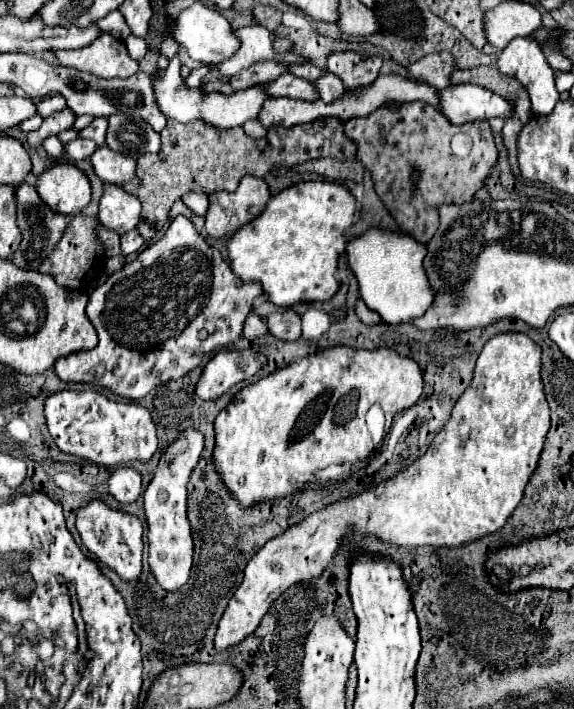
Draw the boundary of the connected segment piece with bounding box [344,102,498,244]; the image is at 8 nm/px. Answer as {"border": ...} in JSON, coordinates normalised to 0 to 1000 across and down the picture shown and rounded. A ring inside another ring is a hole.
{"border":[[[739,144],[700,147],[693,155],[662,150],[638,166],[606,169],[599,175],[599,189],[620,200],[620,226],[645,243],[655,274],[690,307],[697,324],[739,344],[746,344],[763,324],[763,293],[770,288],[822,285],[826,274],[847,262],[847,251],[857,245],[868,228],[868,212],[850,172],[815,172],[791,178],[770,158]],[[718,240],[728,243],[728,254],[718,251]]]}

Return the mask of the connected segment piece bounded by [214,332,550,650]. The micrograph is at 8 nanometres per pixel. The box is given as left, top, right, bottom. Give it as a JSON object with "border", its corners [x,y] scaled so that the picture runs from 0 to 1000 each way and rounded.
{"border":[[[882,468],[850,480],[833,502],[822,542],[798,561],[784,595],[767,606],[767,612],[756,618],[753,629],[732,649],[714,654],[686,674],[659,683],[645,694],[599,702],[561,717],[557,722],[540,725],[523,739],[505,742],[495,753],[463,764],[460,773],[439,784],[439,790],[425,801],[425,821],[418,824],[408,843],[397,849],[390,869],[383,872],[373,911],[380,917],[390,917],[422,906],[449,886],[460,866],[470,860],[477,846],[498,835],[498,829],[557,815],[561,807],[578,798],[585,776],[592,773],[599,759],[634,762],[648,756],[676,770],[693,773],[801,773],[878,745],[913,700],[913,688],[937,657],[951,612],[958,606],[958,578],[941,522],[941,488],[916,471]]]}

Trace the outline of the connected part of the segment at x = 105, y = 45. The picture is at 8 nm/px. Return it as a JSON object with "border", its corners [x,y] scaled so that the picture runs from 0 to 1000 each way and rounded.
{"border":[[[188,45],[174,59],[160,59],[160,65],[146,71],[105,71],[98,82],[108,93],[157,102],[174,110],[223,110],[240,102],[240,87],[230,85],[220,65]]]}

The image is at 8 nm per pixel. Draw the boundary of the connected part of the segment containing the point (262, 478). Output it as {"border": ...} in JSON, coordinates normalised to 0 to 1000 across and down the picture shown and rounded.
{"border":[[[603,488],[571,491],[551,502],[537,502],[509,511],[505,516],[481,522],[477,528],[453,533],[443,542],[422,547],[404,567],[376,587],[376,629],[373,660],[383,669],[397,697],[418,711],[422,719],[439,714],[481,708],[488,702],[526,694],[533,683],[554,680],[554,666],[582,657],[606,654],[610,669],[631,663],[652,640],[652,623],[634,601],[634,587],[648,570],[662,570],[672,590],[683,592],[690,581],[714,575],[735,556],[735,525],[714,505],[690,499],[683,491],[659,491],[652,496],[613,494]]]}

